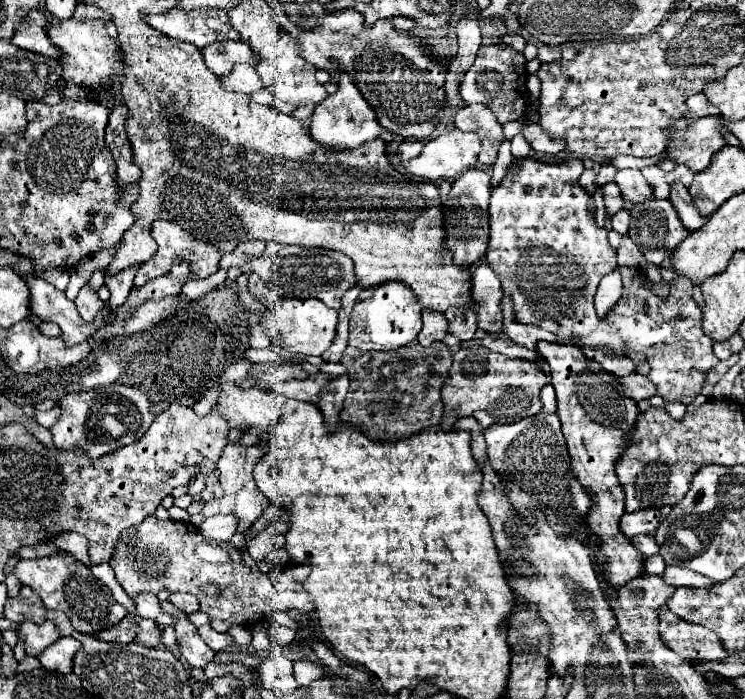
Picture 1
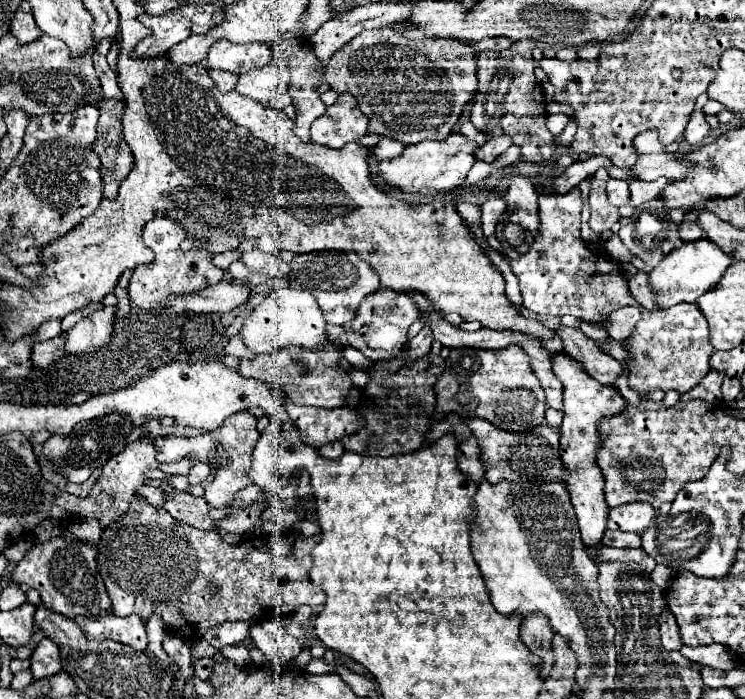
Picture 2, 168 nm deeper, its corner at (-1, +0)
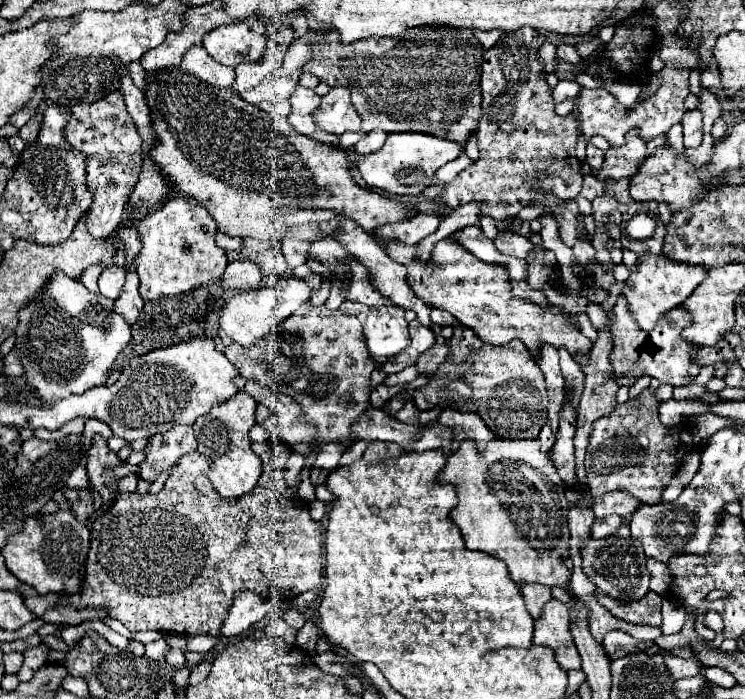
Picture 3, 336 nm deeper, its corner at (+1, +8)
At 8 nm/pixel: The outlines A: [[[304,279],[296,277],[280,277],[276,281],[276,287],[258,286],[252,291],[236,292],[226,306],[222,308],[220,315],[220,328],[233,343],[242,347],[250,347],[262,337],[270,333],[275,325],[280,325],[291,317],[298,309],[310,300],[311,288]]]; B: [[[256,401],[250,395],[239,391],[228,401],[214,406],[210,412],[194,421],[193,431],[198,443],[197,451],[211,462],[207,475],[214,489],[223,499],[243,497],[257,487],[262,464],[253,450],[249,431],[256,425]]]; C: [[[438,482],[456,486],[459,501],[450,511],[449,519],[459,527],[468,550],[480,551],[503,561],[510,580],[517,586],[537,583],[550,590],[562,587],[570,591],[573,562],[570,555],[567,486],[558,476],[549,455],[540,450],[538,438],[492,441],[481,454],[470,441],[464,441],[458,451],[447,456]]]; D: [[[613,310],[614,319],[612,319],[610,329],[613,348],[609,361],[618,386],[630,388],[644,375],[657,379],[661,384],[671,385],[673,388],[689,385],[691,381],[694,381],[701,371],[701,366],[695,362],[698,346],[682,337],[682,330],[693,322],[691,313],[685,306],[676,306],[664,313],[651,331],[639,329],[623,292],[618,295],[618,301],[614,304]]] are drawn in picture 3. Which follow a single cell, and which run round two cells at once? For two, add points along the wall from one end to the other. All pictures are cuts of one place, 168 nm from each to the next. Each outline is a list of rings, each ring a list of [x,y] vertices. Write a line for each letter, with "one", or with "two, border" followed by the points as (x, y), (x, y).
A: one
B: one
C: one
D: one

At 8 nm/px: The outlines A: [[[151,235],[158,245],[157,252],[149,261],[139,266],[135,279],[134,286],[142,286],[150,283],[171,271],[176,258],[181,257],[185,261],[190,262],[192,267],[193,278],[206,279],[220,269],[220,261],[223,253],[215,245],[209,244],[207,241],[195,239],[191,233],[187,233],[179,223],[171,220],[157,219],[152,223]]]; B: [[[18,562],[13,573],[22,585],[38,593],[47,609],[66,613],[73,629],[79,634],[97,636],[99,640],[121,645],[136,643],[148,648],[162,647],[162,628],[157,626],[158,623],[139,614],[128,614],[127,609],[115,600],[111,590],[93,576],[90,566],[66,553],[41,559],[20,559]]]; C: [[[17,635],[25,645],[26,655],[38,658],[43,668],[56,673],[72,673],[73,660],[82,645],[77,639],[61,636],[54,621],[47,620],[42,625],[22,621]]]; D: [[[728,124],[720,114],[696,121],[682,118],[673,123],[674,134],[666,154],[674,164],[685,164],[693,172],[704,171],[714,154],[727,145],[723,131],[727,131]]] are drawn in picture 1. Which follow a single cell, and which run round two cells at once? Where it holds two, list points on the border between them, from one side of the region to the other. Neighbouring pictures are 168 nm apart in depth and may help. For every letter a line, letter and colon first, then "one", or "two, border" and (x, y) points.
A: one
B: two, border (127, 613), (117, 624), (100, 631), (97, 635)
C: two, border (62, 636), (49, 646), (37, 657)
D: one

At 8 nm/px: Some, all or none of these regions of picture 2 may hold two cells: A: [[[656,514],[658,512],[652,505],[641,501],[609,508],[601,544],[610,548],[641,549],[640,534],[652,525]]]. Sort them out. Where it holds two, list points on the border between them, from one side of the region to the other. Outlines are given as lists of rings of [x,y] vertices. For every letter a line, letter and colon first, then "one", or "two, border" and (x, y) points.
A: two, border (607, 528), (628, 530), (639, 534)

